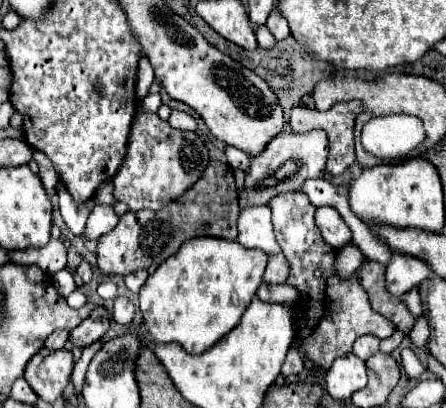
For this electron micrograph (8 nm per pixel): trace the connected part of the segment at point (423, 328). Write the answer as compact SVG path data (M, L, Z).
M421 315L421 317L415 321L415 325L413 325L409 337L411 337L411 341L413 341L417 347L423 347L423 345L427 343L427 337L429 337L429 323L427 323L425 315Z

